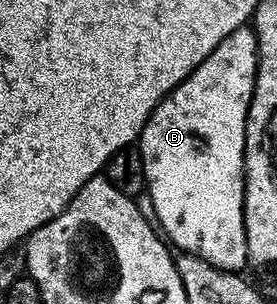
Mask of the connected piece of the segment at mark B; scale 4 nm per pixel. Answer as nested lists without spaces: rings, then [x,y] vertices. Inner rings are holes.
[[[246,25],[235,29],[230,35],[223,37],[223,41],[219,41],[219,45],[215,45],[212,53],[174,91],[165,96],[164,101],[149,114],[145,128],[142,129],[139,136],[139,150],[143,157],[143,169],[145,170],[145,185],[155,203],[155,213],[158,214],[159,227],[164,238],[174,248],[177,246],[176,250],[178,252],[186,255],[197,255],[211,266],[224,271],[240,272],[242,270],[241,266],[246,266],[247,263],[247,241],[245,240],[245,122],[247,121],[249,102],[253,96],[255,81],[257,80],[258,58],[257,35],[254,33],[252,26]]]

